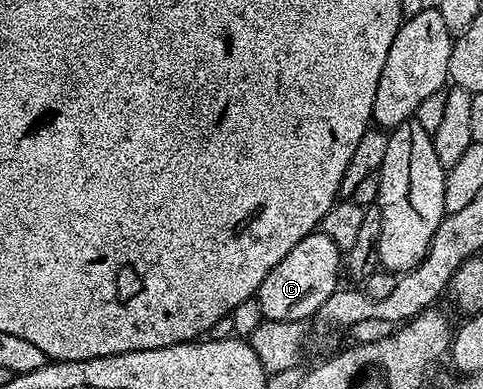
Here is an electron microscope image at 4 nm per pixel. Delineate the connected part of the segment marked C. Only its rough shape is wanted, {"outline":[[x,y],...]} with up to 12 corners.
{"outline":[[320,229],[262,281],[264,318],[308,321],[336,292],[342,252]]}

